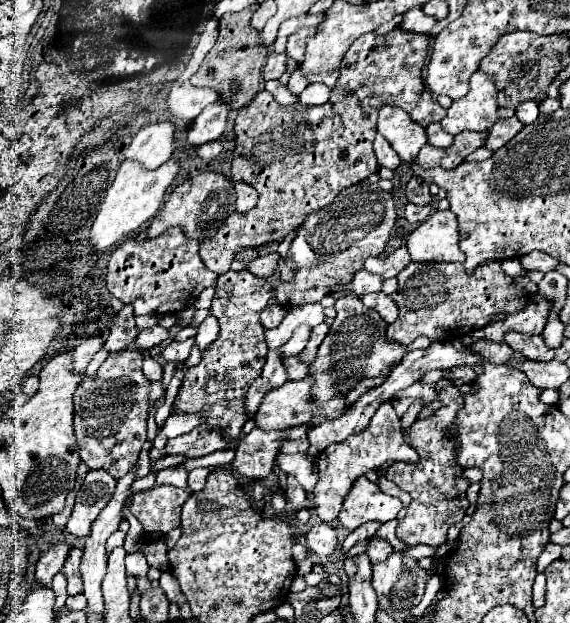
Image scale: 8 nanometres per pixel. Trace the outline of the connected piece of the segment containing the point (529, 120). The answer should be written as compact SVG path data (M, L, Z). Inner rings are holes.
M526 102L516 108L516 116L520 116L520 122L526 122L526 124L534 124L538 114L540 114L540 110L538 110L536 102Z

